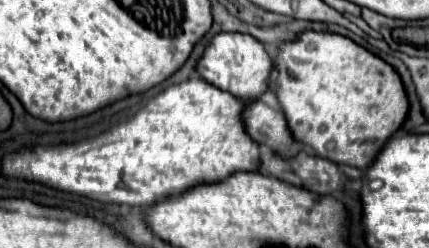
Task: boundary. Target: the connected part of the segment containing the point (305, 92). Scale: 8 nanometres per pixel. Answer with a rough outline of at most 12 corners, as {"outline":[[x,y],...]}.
{"outline":[[303,31],[273,59],[293,139],[367,169],[407,117],[395,69]]}

